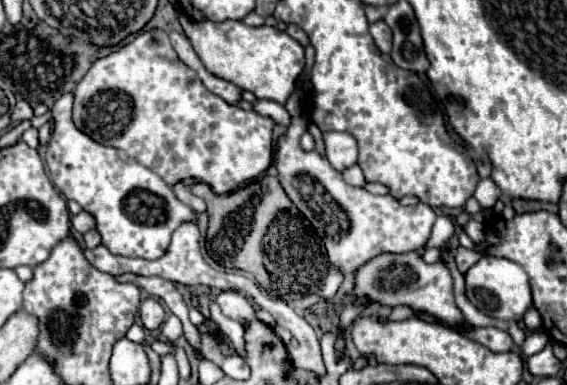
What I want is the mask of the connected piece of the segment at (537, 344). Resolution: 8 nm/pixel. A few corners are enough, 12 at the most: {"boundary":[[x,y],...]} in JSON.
{"boundary":[[531,332],[521,352],[525,358],[541,352],[549,342],[545,332]]}

